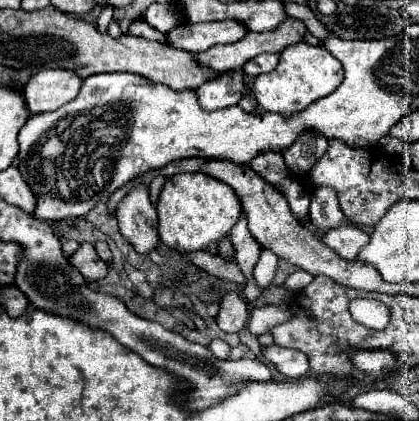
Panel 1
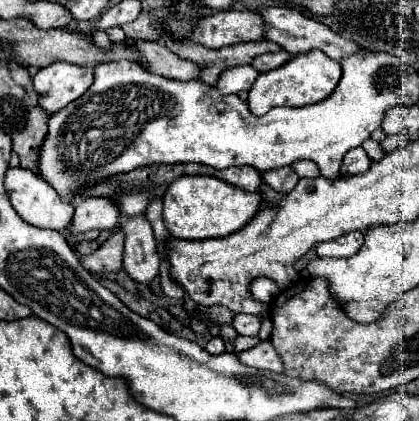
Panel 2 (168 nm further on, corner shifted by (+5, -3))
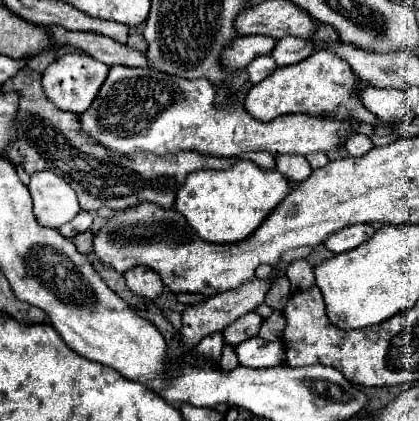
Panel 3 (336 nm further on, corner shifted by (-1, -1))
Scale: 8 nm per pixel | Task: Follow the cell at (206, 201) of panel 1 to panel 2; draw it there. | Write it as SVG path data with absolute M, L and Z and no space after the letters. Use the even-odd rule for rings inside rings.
M179 176L163 196L163 222L173 238L221 238L243 228L259 210L261 194L245 192L211 176Z

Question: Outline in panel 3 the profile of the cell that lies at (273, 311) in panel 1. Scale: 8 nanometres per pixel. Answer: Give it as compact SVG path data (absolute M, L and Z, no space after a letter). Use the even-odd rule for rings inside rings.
M247 312L243 314L241 318L237 318L233 324L229 324L225 330L223 330L223 340L225 344L231 344L231 346L237 346L239 342L251 338L251 336L257 336L259 334L259 328L261 328L261 316L255 314L255 312Z

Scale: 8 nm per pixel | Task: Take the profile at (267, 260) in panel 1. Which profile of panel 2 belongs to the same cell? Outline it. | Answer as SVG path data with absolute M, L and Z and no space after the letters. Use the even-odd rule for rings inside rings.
M261 276L261 278L255 278L255 280L251 282L249 292L251 292L251 296L253 296L255 300L269 304L269 302L279 294L279 288L277 288L277 284L275 284L273 280Z

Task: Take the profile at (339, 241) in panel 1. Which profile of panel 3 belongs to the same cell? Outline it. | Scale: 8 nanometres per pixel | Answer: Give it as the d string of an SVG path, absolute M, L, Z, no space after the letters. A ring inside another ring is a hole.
M351 224L351 226L345 226L339 232L333 232L331 236L327 236L325 246L333 254L341 254L341 252L349 252L349 250L361 246L373 234L375 234L375 228L371 224Z

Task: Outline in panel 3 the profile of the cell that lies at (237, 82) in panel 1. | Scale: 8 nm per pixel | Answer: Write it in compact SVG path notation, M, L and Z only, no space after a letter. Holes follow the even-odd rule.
M259 56L257 60L253 60L253 62L247 66L249 82L251 82L251 84L261 82L261 80L267 78L275 68L277 68L277 64L275 64L275 60L273 60L271 56Z

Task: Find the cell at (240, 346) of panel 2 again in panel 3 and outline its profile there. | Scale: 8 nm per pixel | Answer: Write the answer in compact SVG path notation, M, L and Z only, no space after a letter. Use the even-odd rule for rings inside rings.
M279 312L279 314L269 316L269 318L263 322L259 336L265 338L265 340L281 340L283 330L285 330L285 316L283 316L283 312Z

